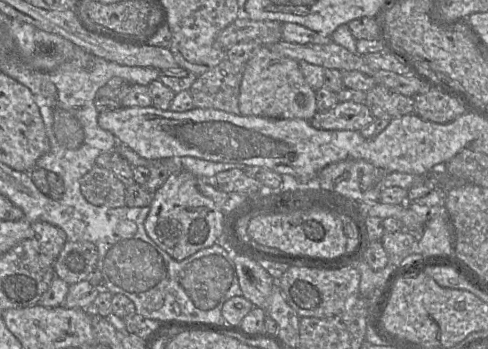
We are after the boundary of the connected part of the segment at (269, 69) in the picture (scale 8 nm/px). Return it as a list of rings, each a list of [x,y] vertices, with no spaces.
[[[261,45],[244,65],[239,93],[241,115],[310,121],[317,112],[316,91],[305,81],[299,62]]]

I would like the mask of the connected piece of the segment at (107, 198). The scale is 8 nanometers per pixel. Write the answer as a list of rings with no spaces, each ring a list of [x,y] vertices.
[[[97,165],[80,179],[85,199],[96,206],[118,208],[125,206],[126,186],[110,170]]]

